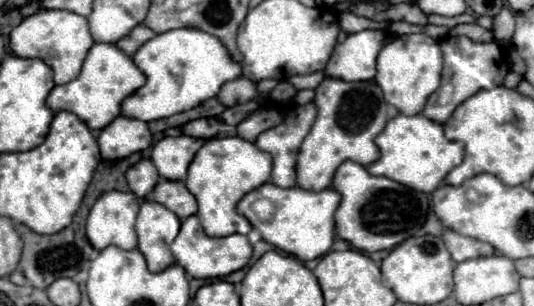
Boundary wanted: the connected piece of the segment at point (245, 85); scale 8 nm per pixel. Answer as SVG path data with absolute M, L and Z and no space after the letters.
M238 77L236 81L228 81L228 85L224 85L224 89L220 89L216 99L224 107L232 107L236 103L246 103L246 101L256 99L256 97L258 97L256 83L248 81L246 77Z

